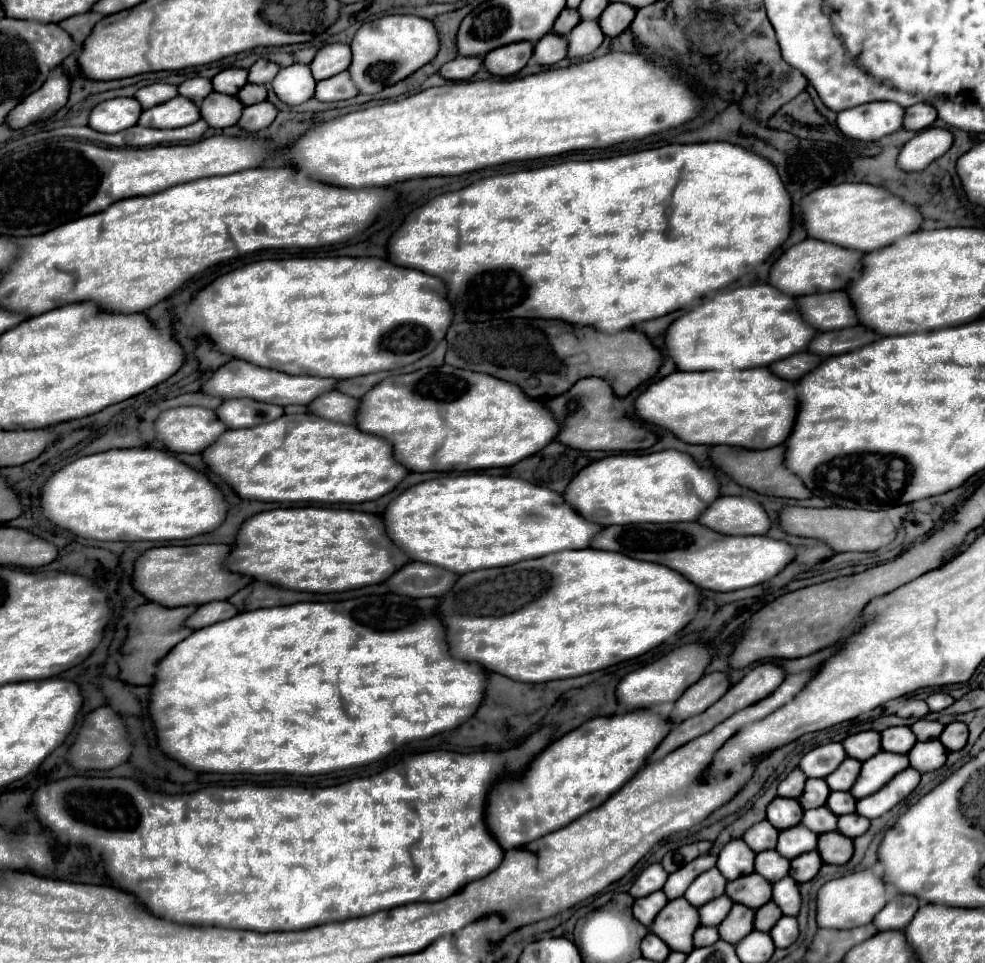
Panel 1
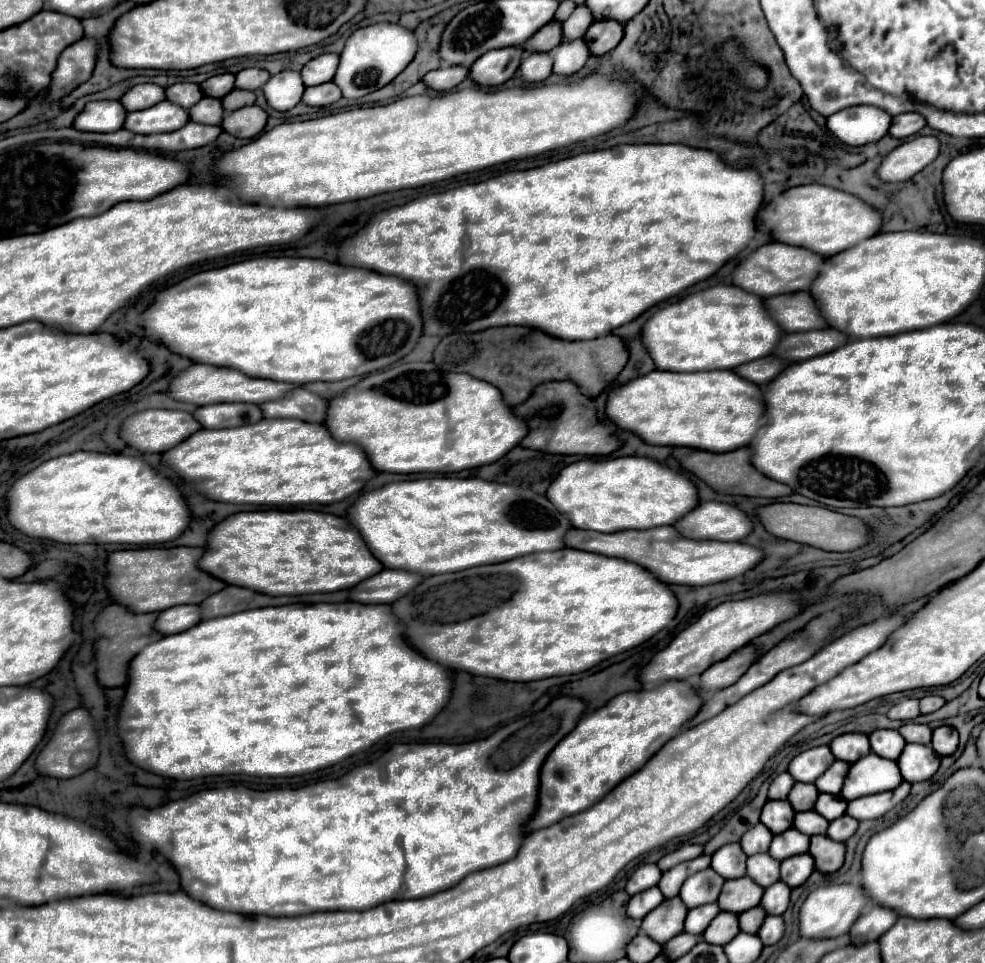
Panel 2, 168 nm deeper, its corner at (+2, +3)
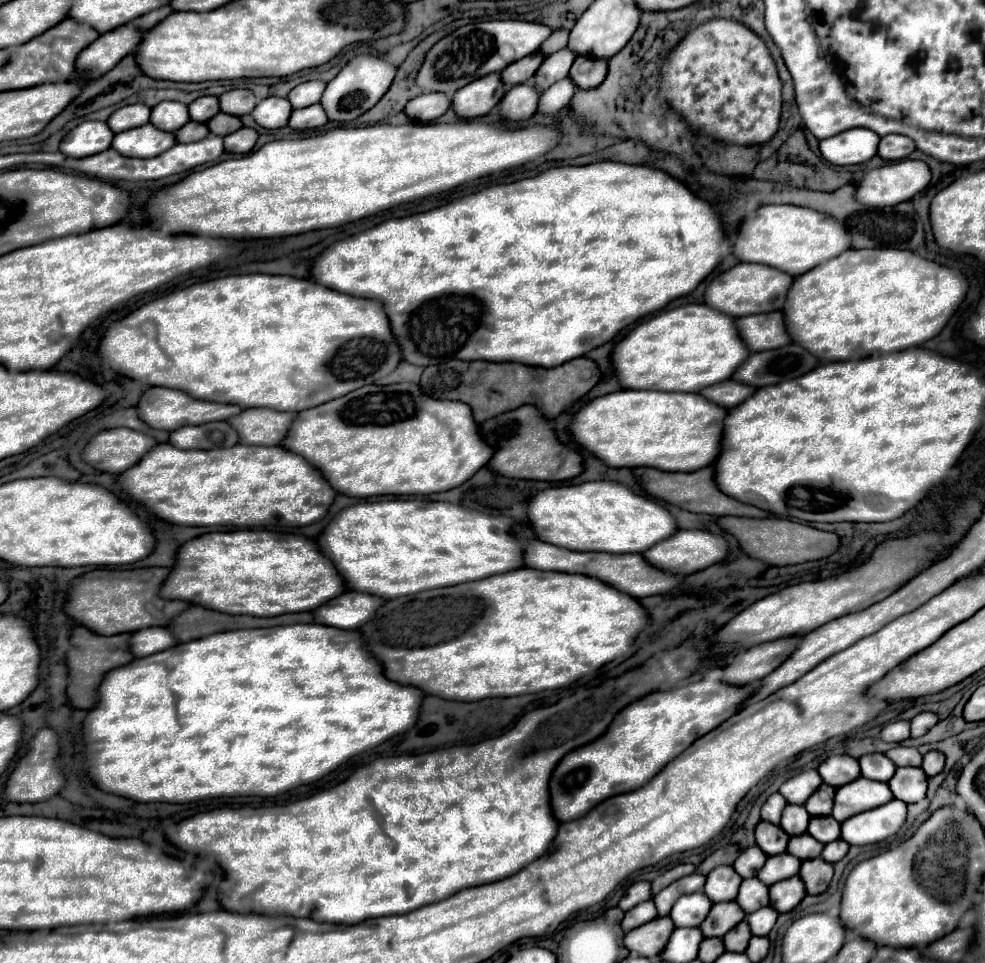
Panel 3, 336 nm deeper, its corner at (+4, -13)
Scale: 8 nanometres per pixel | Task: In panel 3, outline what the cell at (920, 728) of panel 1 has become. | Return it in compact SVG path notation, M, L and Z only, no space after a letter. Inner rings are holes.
M896 746L886 752L886 756L896 764L896 766L920 766L922 764L922 754L916 748L904 748Z

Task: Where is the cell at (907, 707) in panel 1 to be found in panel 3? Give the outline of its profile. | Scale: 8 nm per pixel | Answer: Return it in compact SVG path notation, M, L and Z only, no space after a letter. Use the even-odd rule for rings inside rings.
M896 720L882 728L880 738L884 742L902 742L902 740L910 738L910 724L906 720Z

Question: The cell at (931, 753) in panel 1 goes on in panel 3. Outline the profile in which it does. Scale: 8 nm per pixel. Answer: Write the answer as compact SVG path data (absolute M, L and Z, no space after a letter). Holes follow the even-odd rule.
M898 768L892 780L888 780L888 786L894 798L912 804L926 796L926 780L922 768Z

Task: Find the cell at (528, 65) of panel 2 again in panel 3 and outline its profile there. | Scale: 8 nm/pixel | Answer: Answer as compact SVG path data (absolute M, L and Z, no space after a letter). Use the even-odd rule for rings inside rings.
M518 84L510 88L500 102L500 116L510 122L528 120L538 106L540 94L530 84Z

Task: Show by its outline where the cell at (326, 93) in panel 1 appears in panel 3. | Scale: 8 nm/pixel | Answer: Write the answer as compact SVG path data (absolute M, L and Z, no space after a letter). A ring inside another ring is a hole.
M312 104L308 108L294 110L292 116L290 116L288 126L296 128L296 130L306 130L306 128L320 128L326 122L328 122L328 118L326 118L324 108L320 104Z

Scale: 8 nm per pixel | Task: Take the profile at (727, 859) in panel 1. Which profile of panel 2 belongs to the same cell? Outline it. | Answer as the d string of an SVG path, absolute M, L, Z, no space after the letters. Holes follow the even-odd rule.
M738 842L724 844L712 856L712 868L726 880L742 878L746 874L746 854L742 852L742 846Z

